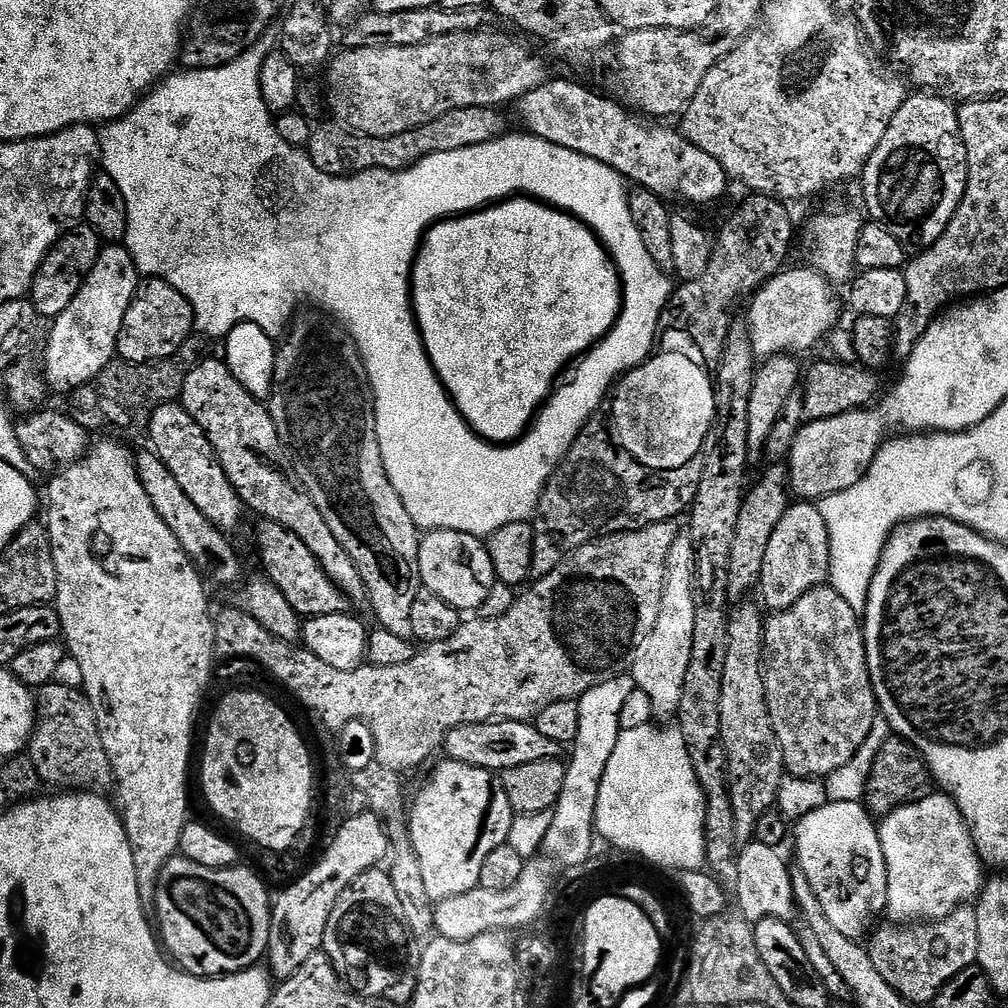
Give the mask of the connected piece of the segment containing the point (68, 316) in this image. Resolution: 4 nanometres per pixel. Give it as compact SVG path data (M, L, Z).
M116 242L101 247L98 262L94 262L94 270L90 270L74 302L51 321L52 333L44 344L44 368L42 364L42 375L51 391L53 388L71 394L98 378L117 359L116 347L126 310L130 310L130 302L141 283L142 274L127 247Z

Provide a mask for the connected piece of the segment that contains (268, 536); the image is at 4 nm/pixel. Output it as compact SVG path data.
M271 522L261 523L260 528L260 552L266 563L272 567L274 583L280 589L280 593L290 602L290 606L301 618L325 616L326 614L338 614L348 612L350 600L337 588L324 567L316 560L314 554L289 528L281 524Z

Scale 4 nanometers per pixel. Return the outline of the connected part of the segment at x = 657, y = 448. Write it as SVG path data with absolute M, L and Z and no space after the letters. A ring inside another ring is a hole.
M664 352L661 356L653 354L631 372L625 372L615 385L614 395L611 397L612 412L610 411L614 439L638 463L645 464L654 472L667 474L692 464L695 456L699 457L704 452L704 442L716 422L716 390L713 377L707 376L703 372L705 369L693 360L680 352Z

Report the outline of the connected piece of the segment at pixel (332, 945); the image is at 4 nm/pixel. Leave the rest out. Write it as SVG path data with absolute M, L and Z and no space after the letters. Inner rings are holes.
M377 866L371 872L364 872L348 887L347 895L352 896L352 904L341 902L334 906L330 914L330 922L324 928L323 951L336 965L341 977L346 981L353 993L373 1001L389 1000L392 1004L407 1005L416 993L417 973L408 965L408 925L400 915L398 894L394 894L394 882L383 867Z

